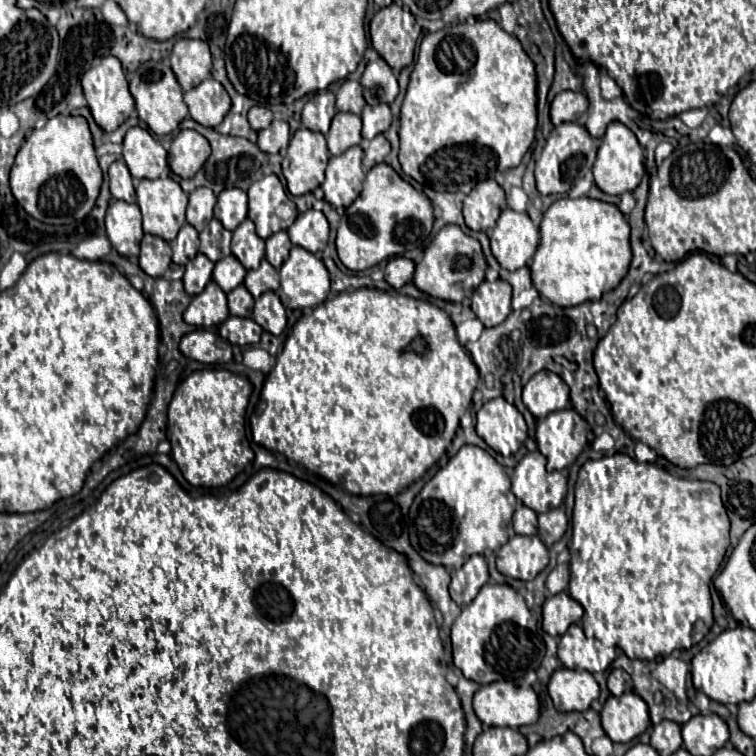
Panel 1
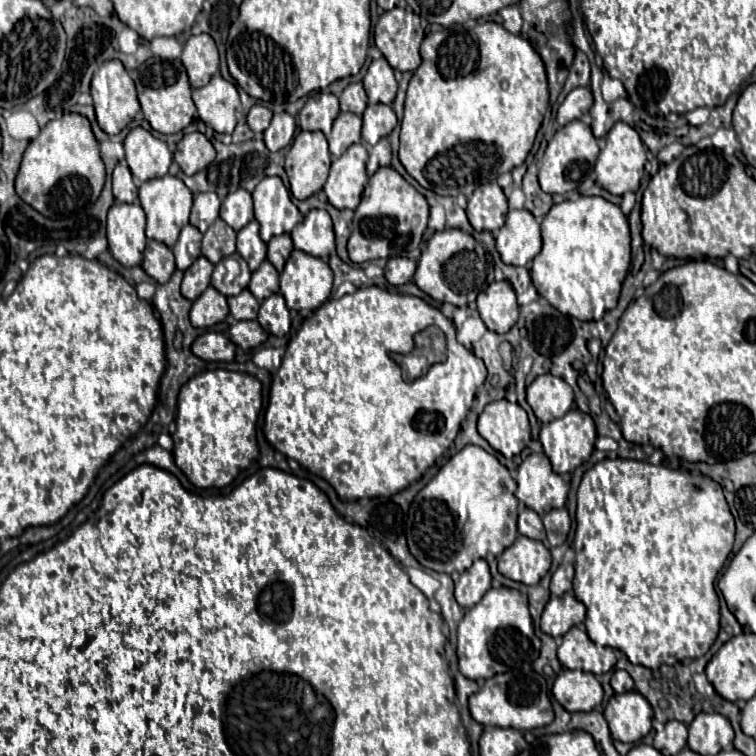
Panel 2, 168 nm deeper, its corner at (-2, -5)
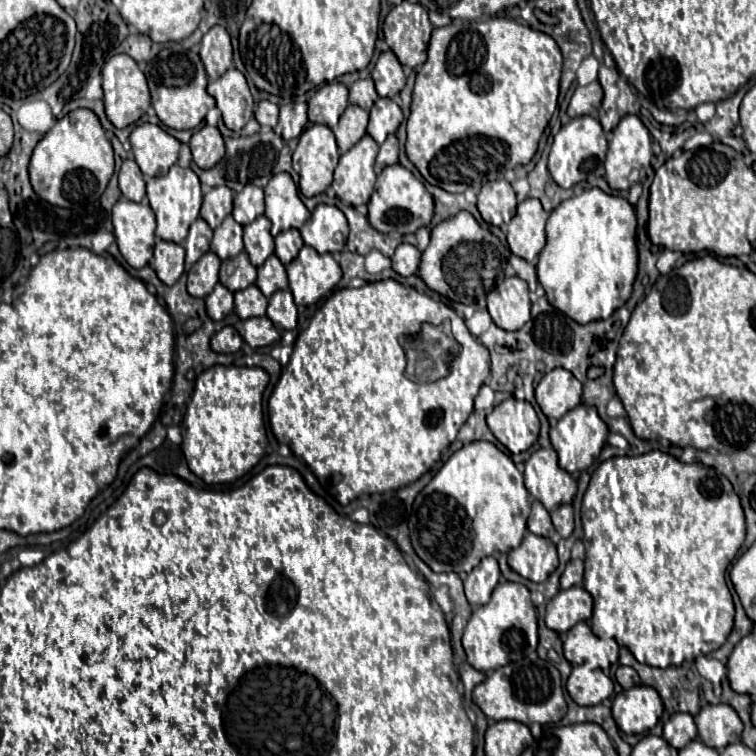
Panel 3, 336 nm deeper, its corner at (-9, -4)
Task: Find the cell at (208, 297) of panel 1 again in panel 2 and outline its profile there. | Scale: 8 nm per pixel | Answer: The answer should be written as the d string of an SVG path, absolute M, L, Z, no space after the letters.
M214 286L206 288L206 292L194 300L190 310L190 320L196 328L208 328L218 322L224 322L228 316L226 296L222 296Z

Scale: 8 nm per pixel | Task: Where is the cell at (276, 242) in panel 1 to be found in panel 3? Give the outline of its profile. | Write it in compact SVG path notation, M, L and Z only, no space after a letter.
M297 229L283 231L281 235L275 237L275 255L281 259L283 265L289 265L297 257L301 247L303 247L303 239Z

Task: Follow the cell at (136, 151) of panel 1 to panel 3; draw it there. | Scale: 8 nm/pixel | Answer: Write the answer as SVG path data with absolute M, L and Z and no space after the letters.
M137 125L129 141L135 161L145 175L165 175L165 171L177 163L181 143L159 125Z

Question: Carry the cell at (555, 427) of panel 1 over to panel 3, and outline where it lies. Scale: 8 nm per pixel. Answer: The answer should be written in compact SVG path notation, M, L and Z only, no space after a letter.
M577 405L563 419L559 419L555 427L551 427L551 445L557 451L559 467L569 471L569 473L587 469L599 457L599 453L601 453L601 449L603 449L603 445L607 441L607 433L609 433L607 425L601 421L595 407Z

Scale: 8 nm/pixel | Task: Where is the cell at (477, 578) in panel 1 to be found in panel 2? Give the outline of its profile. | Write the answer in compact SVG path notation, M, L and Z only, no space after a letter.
M474 560L472 568L468 568L456 582L456 592L454 592L456 602L462 608L472 608L486 594L486 590L490 588L490 582L492 582L492 576L486 560Z

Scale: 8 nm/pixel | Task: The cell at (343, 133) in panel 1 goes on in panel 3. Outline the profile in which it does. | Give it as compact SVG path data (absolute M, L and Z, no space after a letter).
M349 105L349 107L345 109L345 113L343 113L341 119L339 119L337 129L333 131L341 153L349 151L349 149L365 135L365 131L367 131L367 121L369 121L369 113L363 111L361 107Z

